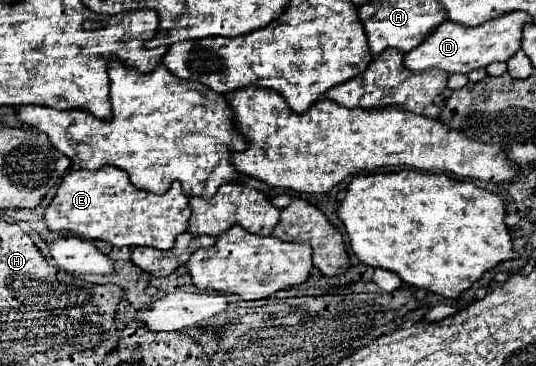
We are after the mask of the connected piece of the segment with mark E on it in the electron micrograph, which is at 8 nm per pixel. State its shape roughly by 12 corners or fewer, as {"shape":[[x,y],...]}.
{"shape":[[116,166],[70,170],[50,232],[170,250],[190,218],[180,182],[136,188]]}

